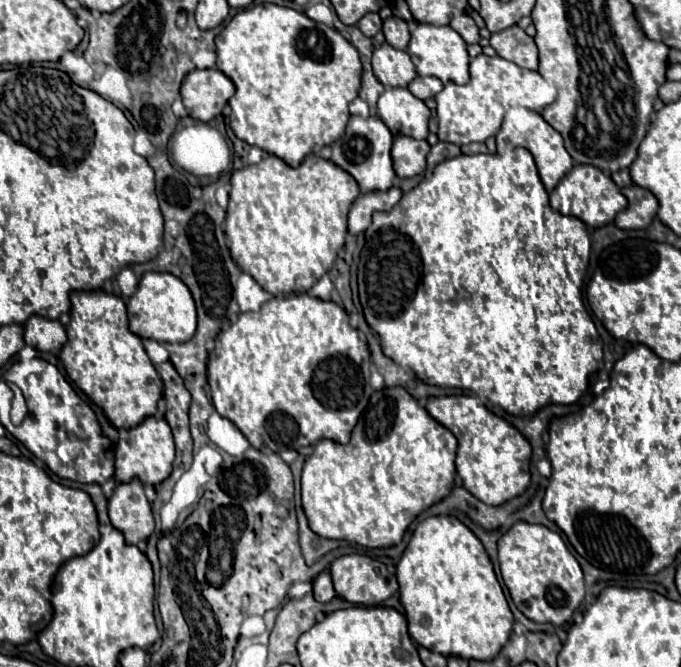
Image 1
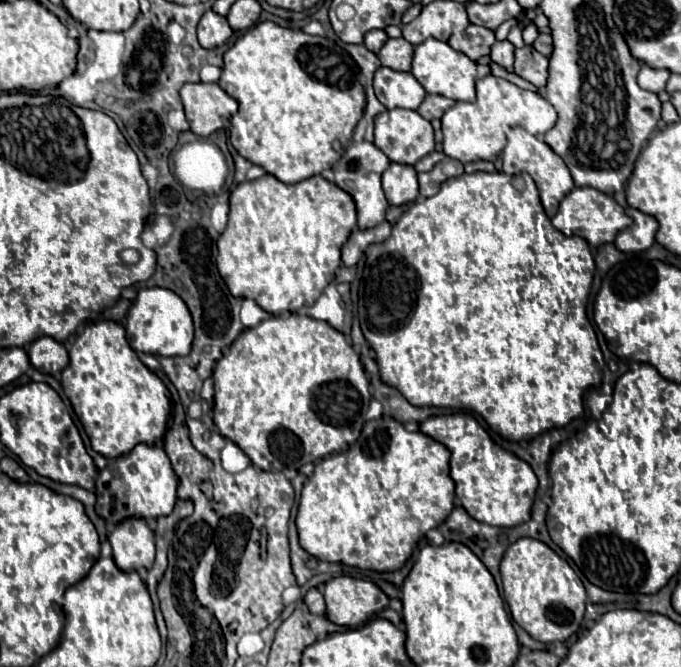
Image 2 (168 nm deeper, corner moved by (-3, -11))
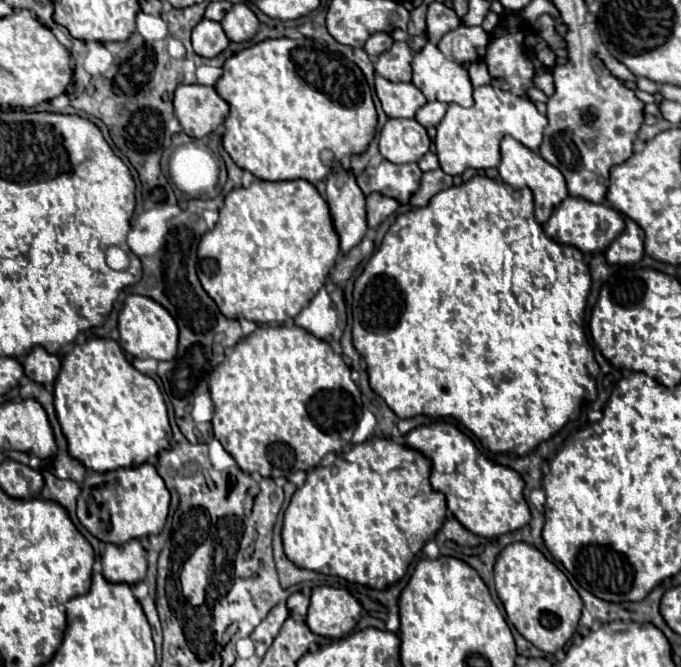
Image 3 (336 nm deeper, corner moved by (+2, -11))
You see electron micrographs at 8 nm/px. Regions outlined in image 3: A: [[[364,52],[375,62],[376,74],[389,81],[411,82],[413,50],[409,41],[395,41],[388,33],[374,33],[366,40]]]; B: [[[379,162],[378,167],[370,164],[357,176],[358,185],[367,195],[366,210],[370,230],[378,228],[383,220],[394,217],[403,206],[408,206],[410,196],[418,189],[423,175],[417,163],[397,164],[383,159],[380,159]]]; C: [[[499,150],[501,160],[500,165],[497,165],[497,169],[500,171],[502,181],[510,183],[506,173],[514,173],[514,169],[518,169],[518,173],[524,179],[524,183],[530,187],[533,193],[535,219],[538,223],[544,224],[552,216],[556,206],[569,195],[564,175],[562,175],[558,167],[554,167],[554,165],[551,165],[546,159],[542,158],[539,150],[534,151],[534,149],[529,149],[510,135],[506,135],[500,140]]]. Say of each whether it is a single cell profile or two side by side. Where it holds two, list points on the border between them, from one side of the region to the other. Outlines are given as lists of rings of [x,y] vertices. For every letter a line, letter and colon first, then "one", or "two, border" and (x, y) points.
A: two, border (395, 42), (384, 50), (375, 62)
B: two, border (367, 196), (373, 191), (380, 192), (395, 198), (402, 206)
C: one

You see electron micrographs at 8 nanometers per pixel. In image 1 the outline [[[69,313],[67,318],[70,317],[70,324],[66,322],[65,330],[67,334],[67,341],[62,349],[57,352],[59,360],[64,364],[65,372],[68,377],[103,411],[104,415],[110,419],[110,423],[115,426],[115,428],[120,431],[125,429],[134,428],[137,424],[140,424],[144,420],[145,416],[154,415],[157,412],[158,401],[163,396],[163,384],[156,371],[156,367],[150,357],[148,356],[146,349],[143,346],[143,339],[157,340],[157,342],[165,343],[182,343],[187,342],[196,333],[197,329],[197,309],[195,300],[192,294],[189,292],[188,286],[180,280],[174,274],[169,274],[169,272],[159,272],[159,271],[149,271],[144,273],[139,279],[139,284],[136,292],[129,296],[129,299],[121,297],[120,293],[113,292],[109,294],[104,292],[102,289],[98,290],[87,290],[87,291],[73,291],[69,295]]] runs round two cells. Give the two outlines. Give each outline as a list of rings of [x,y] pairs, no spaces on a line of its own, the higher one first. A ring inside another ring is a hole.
[[[149,271],[139,279],[136,292],[129,296],[127,318],[130,331],[141,339],[165,343],[187,342],[196,333],[197,309],[188,286],[169,272]]]
[[[102,289],[73,291],[69,295],[70,324],[66,322],[67,341],[57,352],[59,360],[64,364],[68,377],[103,411],[110,423],[120,431],[134,428],[144,420],[145,416],[157,412],[158,401],[163,396],[163,384],[156,367],[146,349],[143,339],[130,331],[127,318],[126,299],[120,293],[109,294]]]

